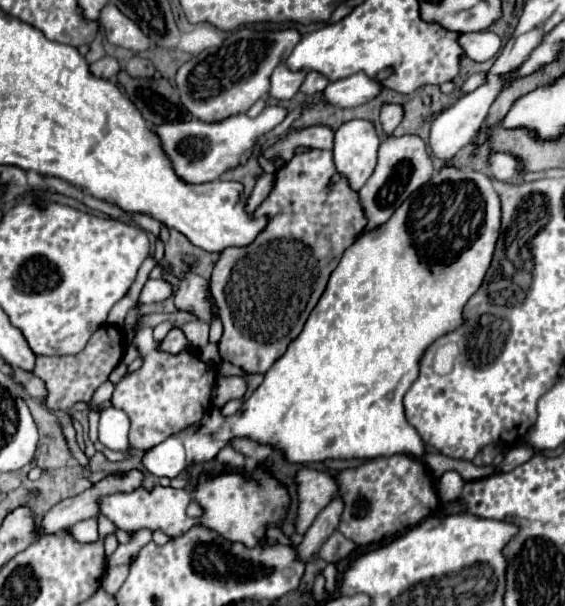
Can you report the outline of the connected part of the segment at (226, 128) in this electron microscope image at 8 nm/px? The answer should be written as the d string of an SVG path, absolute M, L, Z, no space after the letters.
M267 105L255 119L247 117L245 113L231 115L217 123L205 123L201 119L193 119L187 123L159 125L155 127L155 133L159 133L163 141L163 149L167 149L167 155L175 165L175 173L179 173L183 181L203 183L203 181L219 179L227 169L245 165L253 155L253 149L257 147L257 139L263 133L277 127L287 117L287 113L289 111L281 105Z

